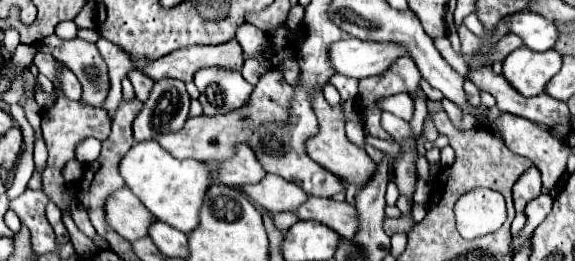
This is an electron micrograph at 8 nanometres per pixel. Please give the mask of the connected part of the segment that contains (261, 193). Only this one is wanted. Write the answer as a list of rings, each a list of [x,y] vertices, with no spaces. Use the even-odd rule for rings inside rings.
[[[266,174],[264,180],[256,184],[244,184],[240,186],[242,194],[246,194],[254,204],[266,208],[268,212],[284,212],[284,210],[296,210],[304,200],[308,200],[308,194],[302,188],[296,188],[296,184],[276,176]]]

